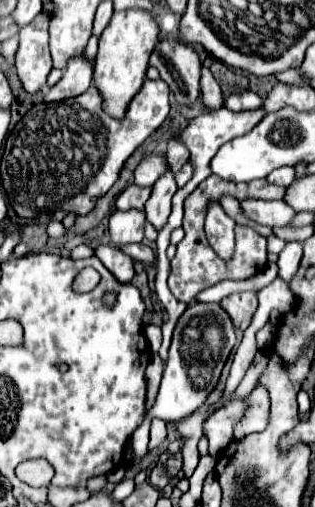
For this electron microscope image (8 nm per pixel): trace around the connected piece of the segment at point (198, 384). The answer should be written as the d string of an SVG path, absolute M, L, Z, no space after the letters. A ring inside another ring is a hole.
M193 303L179 317L173 343L169 349L169 359L163 371L157 403L149 411L153 417L163 421L183 421L193 415L207 401L209 393L217 387L221 369L235 345L235 329L227 313L219 303ZM215 371L215 377L213 377Z

